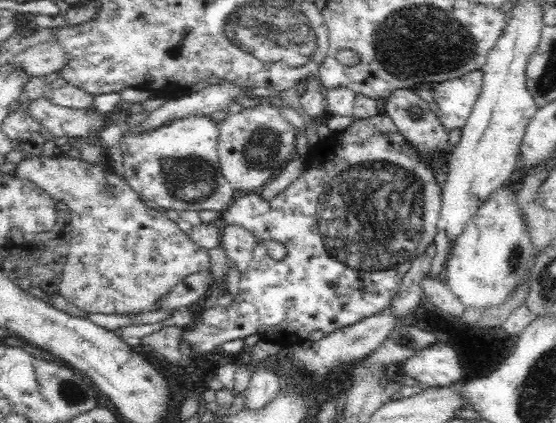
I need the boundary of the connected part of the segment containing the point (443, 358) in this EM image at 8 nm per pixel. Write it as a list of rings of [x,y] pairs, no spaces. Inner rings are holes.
[[[435,343],[419,350],[399,366],[404,375],[411,376],[427,387],[459,385],[461,364],[457,352],[449,344]]]

